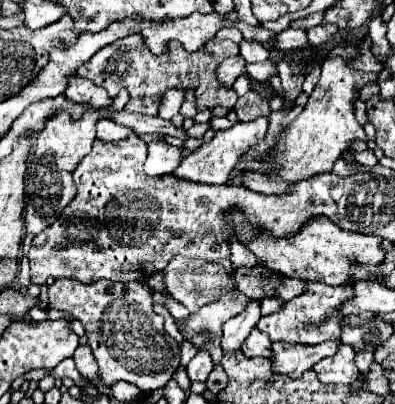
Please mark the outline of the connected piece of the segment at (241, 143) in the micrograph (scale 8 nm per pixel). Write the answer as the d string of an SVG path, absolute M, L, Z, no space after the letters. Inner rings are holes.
M255 118L251 122L239 122L239 124L233 124L229 130L217 132L211 142L203 144L199 150L195 150L189 156L185 156L185 160L179 164L175 176L187 178L187 180L197 180L197 182L203 182L203 184L225 184L229 174L231 174L231 170L239 162L239 158L249 148L253 148L255 144L259 144L265 138L267 126L269 126L267 118Z

